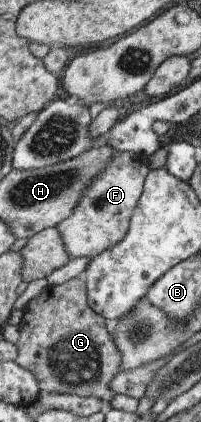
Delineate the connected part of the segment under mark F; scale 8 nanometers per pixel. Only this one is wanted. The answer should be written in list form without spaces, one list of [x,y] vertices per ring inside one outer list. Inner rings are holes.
[[[115,151],[112,154],[104,171],[100,171],[84,189],[72,214],[55,226],[71,259],[94,258],[124,238],[150,172],[149,162],[147,155],[139,153]]]

